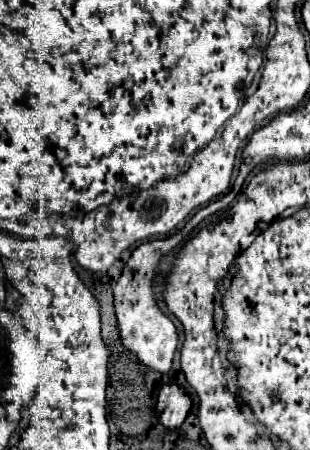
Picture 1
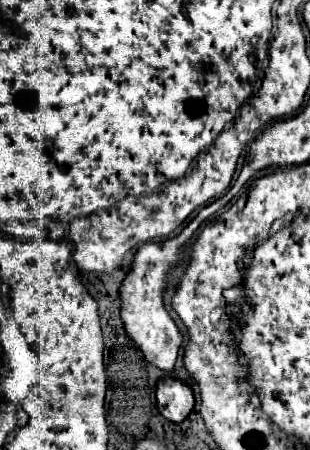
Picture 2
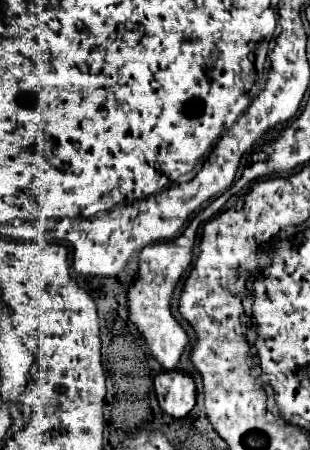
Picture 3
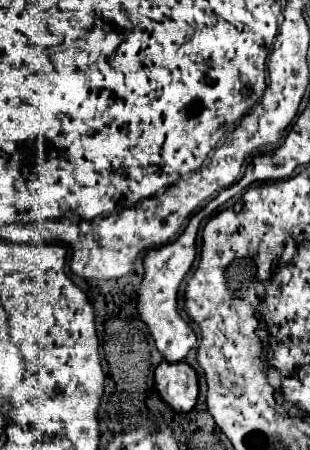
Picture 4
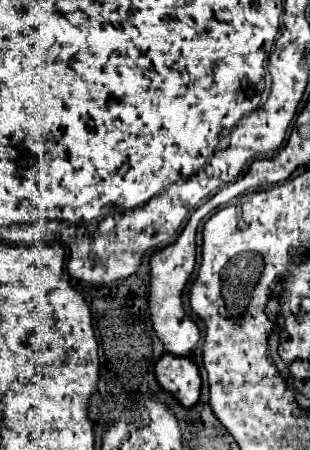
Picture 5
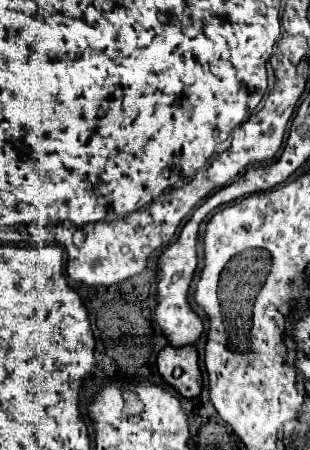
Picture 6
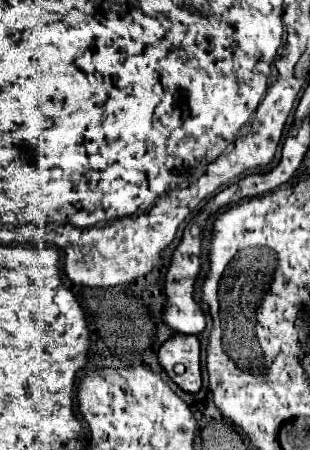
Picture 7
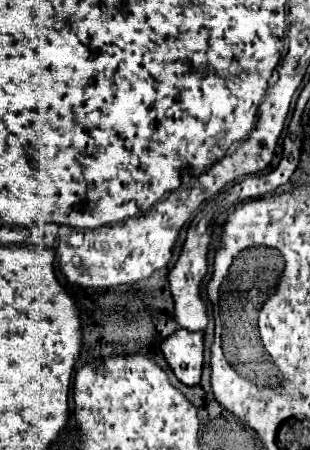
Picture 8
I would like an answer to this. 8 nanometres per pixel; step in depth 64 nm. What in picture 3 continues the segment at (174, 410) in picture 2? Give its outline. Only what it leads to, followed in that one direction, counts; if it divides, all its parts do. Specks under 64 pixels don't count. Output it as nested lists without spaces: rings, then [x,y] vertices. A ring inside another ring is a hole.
[[[160,372],[154,380],[160,408],[172,418],[184,418],[196,404],[196,386],[192,376],[182,372]]]

